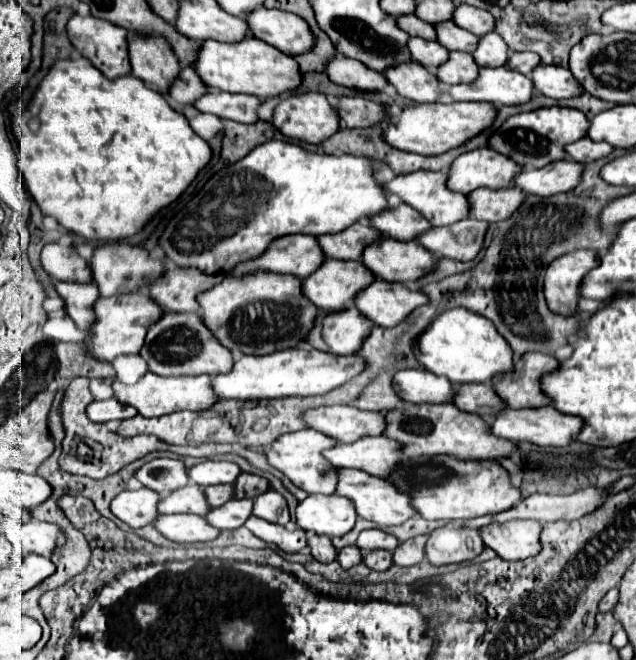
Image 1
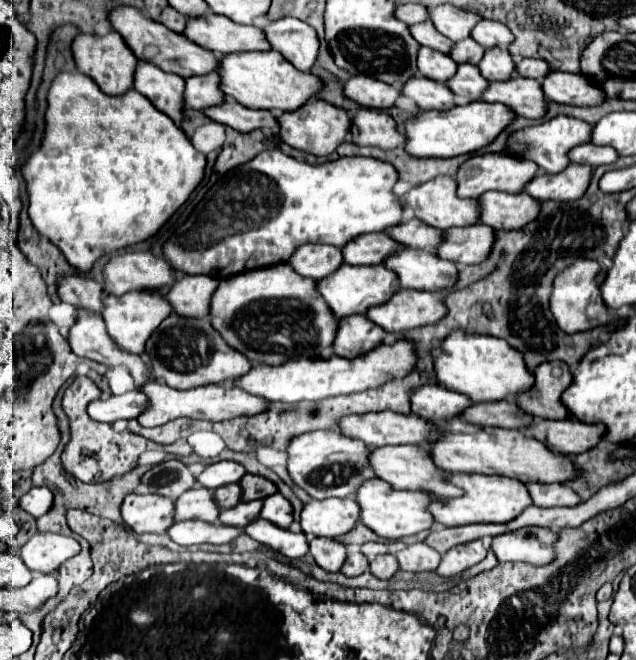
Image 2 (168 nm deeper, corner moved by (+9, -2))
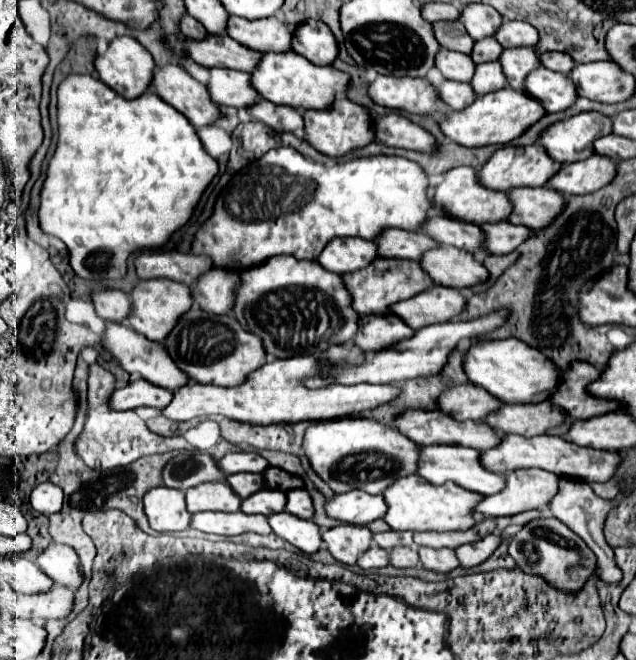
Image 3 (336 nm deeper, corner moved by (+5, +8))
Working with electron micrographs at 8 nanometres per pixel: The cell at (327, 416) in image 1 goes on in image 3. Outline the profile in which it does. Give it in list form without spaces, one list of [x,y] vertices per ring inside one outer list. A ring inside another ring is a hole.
[[[407,411],[393,425],[417,445],[463,445],[483,451],[491,449],[491,445],[499,445],[501,437],[489,425],[477,421],[455,421],[453,417],[447,417],[443,411]]]

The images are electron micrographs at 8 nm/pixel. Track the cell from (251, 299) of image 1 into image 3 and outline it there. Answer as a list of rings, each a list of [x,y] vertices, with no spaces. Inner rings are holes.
[[[275,255],[261,265],[255,265],[241,273],[241,285],[235,299],[235,317],[241,319],[243,329],[263,339],[267,353],[275,357],[313,355],[327,351],[333,345],[343,345],[353,339],[359,313],[351,307],[351,295],[343,285],[341,275],[323,269],[317,261],[299,261],[291,255]]]

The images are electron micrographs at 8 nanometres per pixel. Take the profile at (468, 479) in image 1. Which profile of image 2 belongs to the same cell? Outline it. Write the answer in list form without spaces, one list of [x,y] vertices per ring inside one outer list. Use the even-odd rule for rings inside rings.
[[[445,473],[445,479],[453,483],[455,487],[463,489],[461,497],[439,497],[427,491],[427,495],[433,497],[427,511],[433,515],[435,523],[445,525],[445,527],[457,527],[457,525],[469,525],[469,523],[507,523],[515,519],[527,505],[531,505],[531,497],[525,485],[511,477]]]

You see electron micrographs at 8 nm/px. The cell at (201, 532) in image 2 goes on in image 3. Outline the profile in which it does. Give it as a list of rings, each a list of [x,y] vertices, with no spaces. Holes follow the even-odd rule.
[[[243,511],[235,513],[195,513],[191,527],[203,531],[203,533],[215,533],[215,535],[241,535],[241,533],[259,533],[269,535],[273,529],[269,527],[269,521],[265,515],[247,515]]]

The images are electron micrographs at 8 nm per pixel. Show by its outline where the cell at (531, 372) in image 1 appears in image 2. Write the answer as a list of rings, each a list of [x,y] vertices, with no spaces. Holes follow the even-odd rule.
[[[563,361],[541,363],[533,375],[533,387],[515,395],[517,407],[533,417],[563,419],[567,415],[567,409],[561,403],[561,393],[571,383],[569,367]]]

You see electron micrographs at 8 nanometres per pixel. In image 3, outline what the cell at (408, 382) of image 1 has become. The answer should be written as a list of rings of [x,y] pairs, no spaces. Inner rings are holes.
[[[453,385],[439,397],[439,409],[457,421],[483,421],[483,417],[499,409],[499,405],[501,401],[479,385]]]

